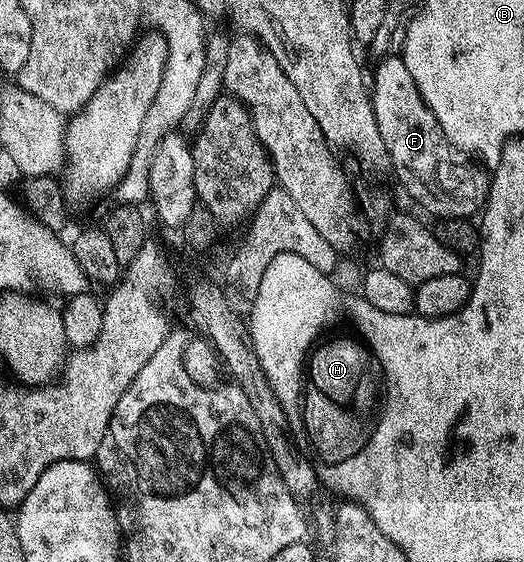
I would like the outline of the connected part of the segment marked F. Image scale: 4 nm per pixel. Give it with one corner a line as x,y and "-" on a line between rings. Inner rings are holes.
392,55
382,58
380,65
375,69
375,78
370,78
371,106
375,109
377,127
381,131
381,139
385,143
390,168
395,168
401,184
407,188
411,197
419,201
431,201
427,209
439,219
471,219
482,210
487,203
487,187
489,184
486,176
479,174
480,164
475,162
468,154
460,152
449,143
448,137
441,130
437,117
433,115
423,96
417,89
415,77
411,76
405,67
402,56

